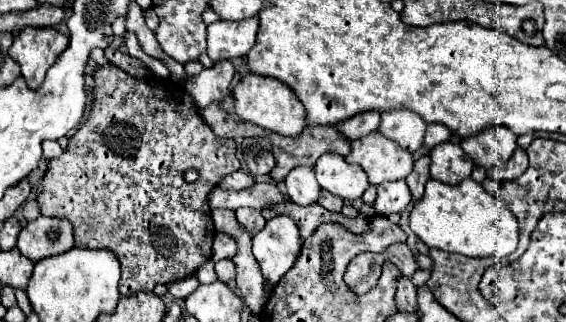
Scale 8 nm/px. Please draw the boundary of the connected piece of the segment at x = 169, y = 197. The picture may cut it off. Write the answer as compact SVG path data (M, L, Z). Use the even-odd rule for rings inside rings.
M112 64L98 66L92 76L96 86L92 90L94 100L90 114L68 140L64 154L50 160L46 176L42 178L42 192L38 194L40 212L44 216L70 220L76 230L76 246L92 250L104 248L116 254L122 266L122 296L152 292L156 284L170 284L196 274L196 270L210 260L214 224L208 194L226 174L240 170L236 144L234 140L218 138L210 126L202 122L186 88L172 80L138 80ZM188 168L200 172L198 182L184 182Z

